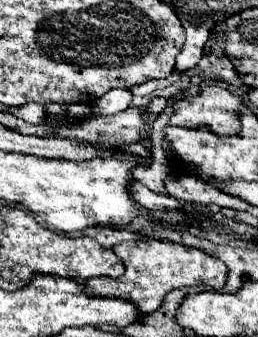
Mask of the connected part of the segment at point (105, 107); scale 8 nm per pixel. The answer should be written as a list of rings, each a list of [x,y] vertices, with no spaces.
[[[110,90],[108,94],[104,94],[102,98],[98,98],[94,102],[94,110],[100,116],[108,116],[120,110],[126,110],[132,102],[132,92],[130,90]]]

